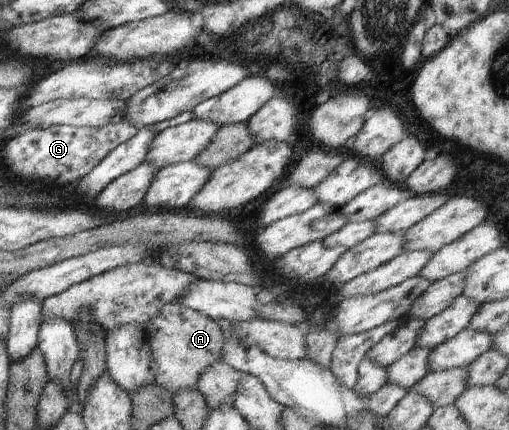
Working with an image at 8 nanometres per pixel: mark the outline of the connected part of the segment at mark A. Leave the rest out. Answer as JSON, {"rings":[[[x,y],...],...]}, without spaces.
{"rings":[[[176,302],[164,304],[161,312],[146,323],[145,333],[157,365],[155,383],[164,386],[171,393],[186,388],[196,390],[201,372],[223,357],[223,333],[215,320]]]}

